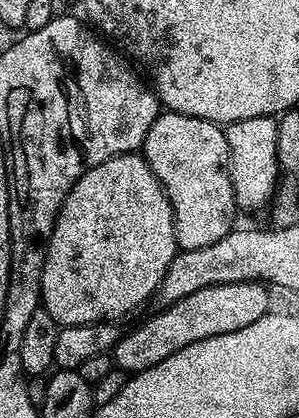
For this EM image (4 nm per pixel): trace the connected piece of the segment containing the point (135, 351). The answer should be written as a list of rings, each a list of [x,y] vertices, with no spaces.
[[[239,281],[200,288],[161,308],[132,331],[126,331],[110,356],[119,370],[135,375],[157,366],[183,347],[201,344],[207,338],[228,336],[230,331],[249,329],[256,321],[263,320],[271,308],[265,287],[261,282]]]

